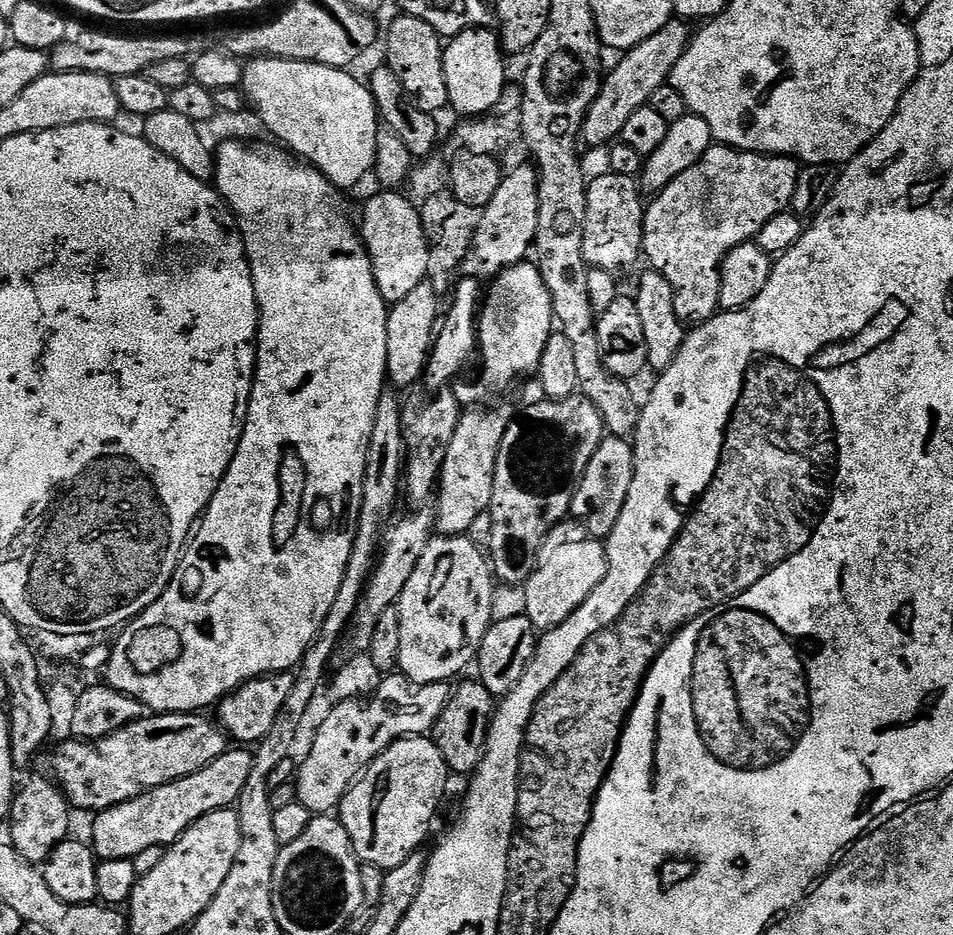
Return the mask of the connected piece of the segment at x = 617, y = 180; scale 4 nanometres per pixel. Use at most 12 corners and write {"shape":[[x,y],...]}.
{"shape":[[605,171],[587,181],[589,268],[641,263],[642,189]]}

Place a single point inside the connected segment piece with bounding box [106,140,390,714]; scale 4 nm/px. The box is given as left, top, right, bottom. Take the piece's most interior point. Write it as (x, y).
(257, 578)

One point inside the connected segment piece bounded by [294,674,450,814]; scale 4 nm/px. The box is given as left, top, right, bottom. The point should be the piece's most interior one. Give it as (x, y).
(355, 735)

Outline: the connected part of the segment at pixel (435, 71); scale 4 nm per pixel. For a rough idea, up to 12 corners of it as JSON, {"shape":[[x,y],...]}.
{"shape":[[403,14],[388,28],[386,67],[421,110],[449,107],[445,41]]}

